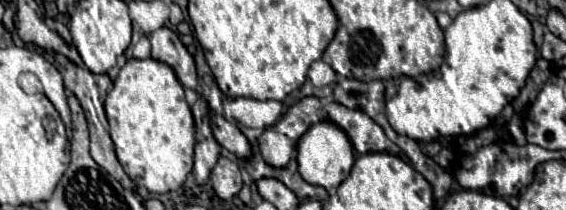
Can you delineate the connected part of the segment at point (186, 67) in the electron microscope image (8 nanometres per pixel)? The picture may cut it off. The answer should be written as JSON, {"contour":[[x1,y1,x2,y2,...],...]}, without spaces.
{"contour":[[159,28,151,34,147,34,151,42,151,58,169,64,181,84,185,88,197,88,197,72,195,72,195,62,193,56,187,52,183,42,179,40,179,34,169,30,169,28]]}

